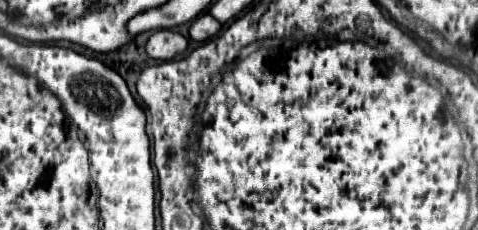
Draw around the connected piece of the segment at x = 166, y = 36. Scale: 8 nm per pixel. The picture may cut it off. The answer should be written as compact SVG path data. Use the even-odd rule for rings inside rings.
M157 30L145 44L145 52L155 60L171 60L187 48L187 38L171 30Z

